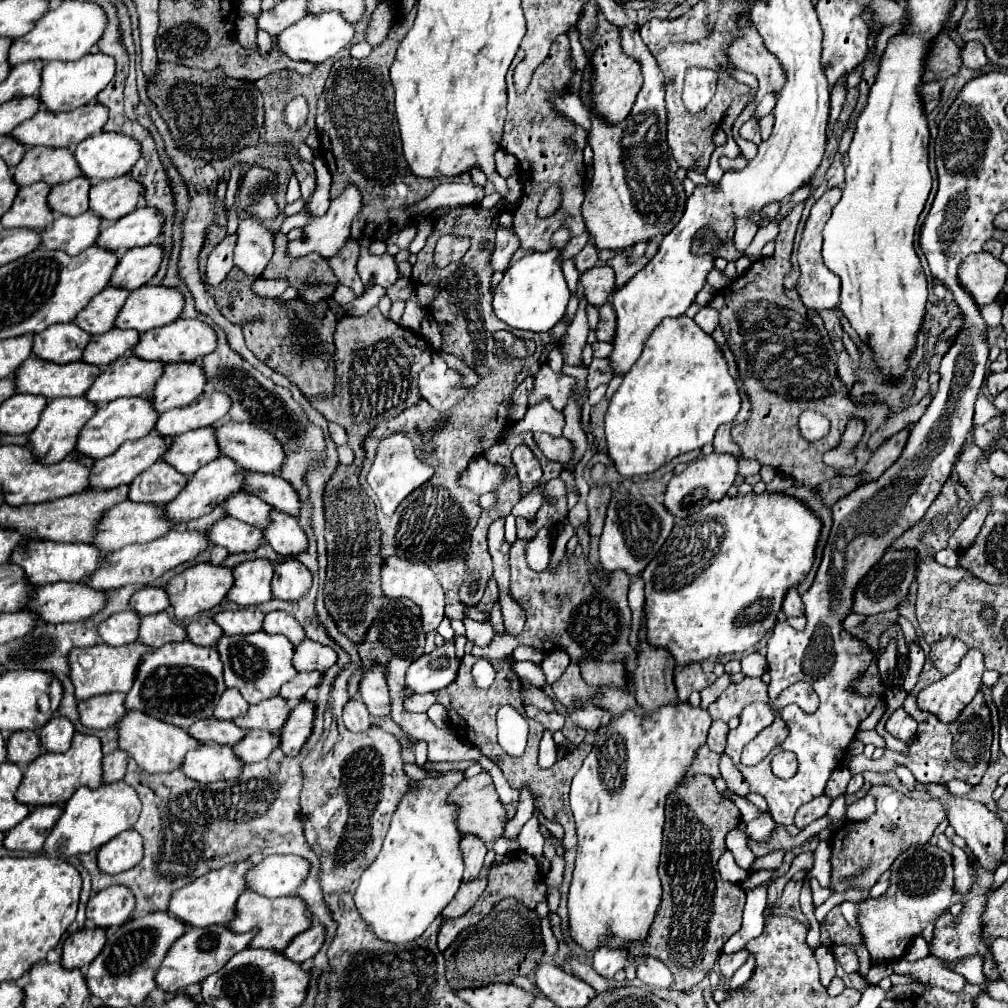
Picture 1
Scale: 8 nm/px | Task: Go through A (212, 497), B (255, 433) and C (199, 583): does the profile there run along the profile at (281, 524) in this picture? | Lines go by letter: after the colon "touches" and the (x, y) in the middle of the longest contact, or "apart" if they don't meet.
A: apart
B: apart
C: apart

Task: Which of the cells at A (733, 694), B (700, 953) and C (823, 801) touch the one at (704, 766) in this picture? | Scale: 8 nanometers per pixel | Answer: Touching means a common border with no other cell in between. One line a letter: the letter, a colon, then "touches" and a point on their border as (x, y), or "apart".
A: apart
B: touches (700, 774)
C: apart

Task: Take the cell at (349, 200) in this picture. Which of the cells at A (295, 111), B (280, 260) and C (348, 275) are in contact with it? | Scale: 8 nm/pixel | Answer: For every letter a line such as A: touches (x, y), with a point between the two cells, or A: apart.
A: apart
B: touches (304, 254)
C: touches (338, 250)

